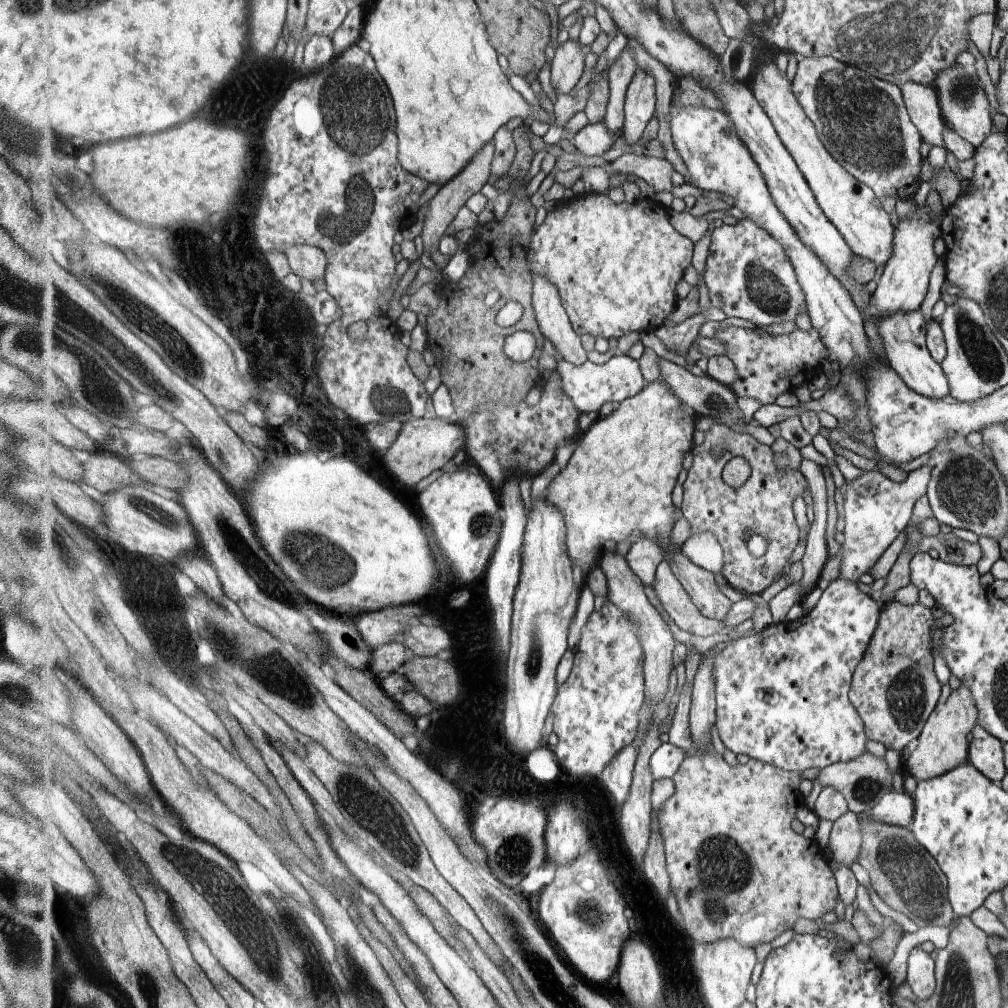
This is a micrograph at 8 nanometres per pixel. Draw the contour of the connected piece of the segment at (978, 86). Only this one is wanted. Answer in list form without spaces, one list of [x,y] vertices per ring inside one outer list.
[[[958,65],[947,68],[938,75],[931,85],[934,88],[939,110],[941,110],[942,121],[955,134],[963,140],[967,140],[974,147],[979,146],[991,132],[992,124],[989,118],[989,103],[983,92],[983,84],[975,73],[973,65]]]

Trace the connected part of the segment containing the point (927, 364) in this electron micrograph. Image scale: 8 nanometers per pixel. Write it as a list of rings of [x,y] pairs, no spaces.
[[[919,309],[885,314],[879,320],[878,329],[883,337],[887,365],[898,373],[907,388],[933,400],[942,399],[949,394],[950,387],[946,373],[942,371],[941,364],[933,359],[926,347],[926,323]]]

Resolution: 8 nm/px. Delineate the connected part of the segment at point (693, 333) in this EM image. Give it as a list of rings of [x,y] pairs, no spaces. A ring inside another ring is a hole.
[[[698,312],[689,320],[679,323],[679,326],[673,326],[673,328],[669,328],[666,323],[663,323],[663,328],[658,328],[655,335],[667,349],[679,356],[684,356],[693,346],[693,340],[700,336],[701,326],[708,321]]]

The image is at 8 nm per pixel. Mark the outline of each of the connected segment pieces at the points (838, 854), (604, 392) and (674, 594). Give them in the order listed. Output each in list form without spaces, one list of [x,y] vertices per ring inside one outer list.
[[[851,810],[833,822],[829,847],[833,854],[832,860],[837,864],[851,866],[853,862],[860,862],[862,827],[859,815]]]
[[[619,353],[602,365],[594,364],[587,359],[583,366],[575,366],[562,360],[558,362],[556,371],[561,378],[561,390],[571,398],[575,408],[586,414],[599,413],[605,404],[623,402],[623,400],[637,396],[645,388],[645,378],[643,378],[639,362]]]
[[[662,560],[658,564],[653,588],[664,610],[679,629],[698,636],[710,636],[722,630],[721,621],[707,618],[691,600],[690,593],[675,576],[669,561]]]

